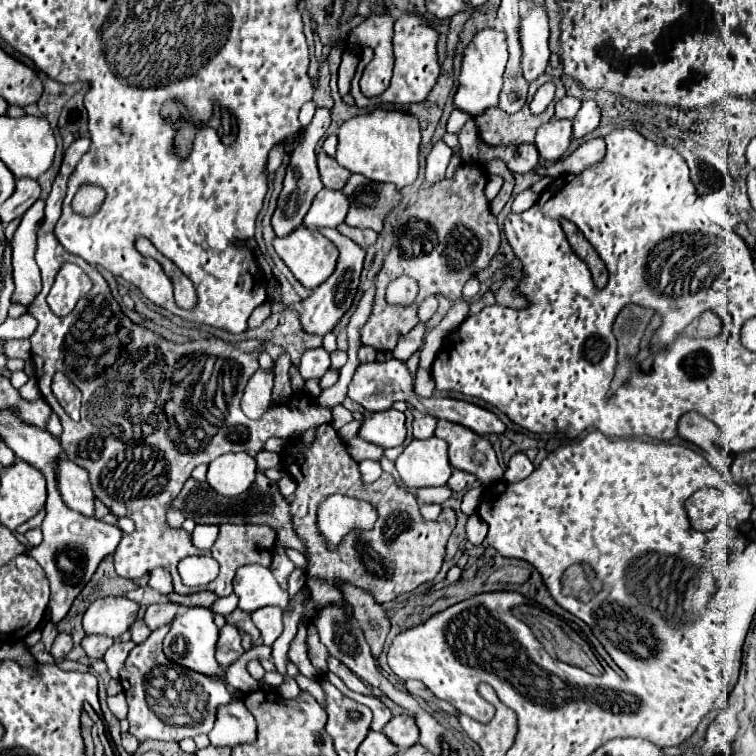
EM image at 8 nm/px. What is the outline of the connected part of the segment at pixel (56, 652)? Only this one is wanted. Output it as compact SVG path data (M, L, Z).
M60 632L60 634L56 636L56 640L54 640L54 644L52 644L50 654L52 654L56 660L64 660L66 654L70 652L70 648L72 648L72 636L66 634L66 632Z

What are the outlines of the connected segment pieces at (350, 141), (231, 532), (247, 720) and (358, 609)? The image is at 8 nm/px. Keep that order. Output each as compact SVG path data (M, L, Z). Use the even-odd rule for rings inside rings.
M376 108L354 116L340 126L336 160L352 174L364 174L370 180L392 182L396 188L404 188L414 184L418 176L418 146L420 128L416 116L400 110Z
M222 524L218 540L214 542L214 546L210 550L204 550L204 554L212 556L220 564L220 574L214 578L212 584L208 584L204 588L210 588L218 596L228 596L228 594L232 594L232 578L240 566L254 564L254 562L258 562L262 566L270 566L272 554L274 554L274 532L270 530L269 526L260 524Z
M232 700L230 704L220 706L208 738L212 746L234 748L238 744L252 744L256 742L256 720L244 708L242 700Z
M342 584L342 594L346 602L352 606L354 618L358 620L364 632L364 638L372 648L374 658L378 658L386 640L386 634L390 630L390 622L384 618L382 606L378 606L376 600L372 600L372 596L368 596L366 592L360 592L358 588L352 588L348 584Z

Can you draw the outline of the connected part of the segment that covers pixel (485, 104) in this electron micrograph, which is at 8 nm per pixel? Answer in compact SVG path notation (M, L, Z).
M484 28L474 34L474 38L466 44L462 54L462 66L458 76L458 90L454 94L454 106L468 112L470 116L478 116L490 106L498 104L498 94L502 90L502 74L508 62L506 48L506 32L496 28Z

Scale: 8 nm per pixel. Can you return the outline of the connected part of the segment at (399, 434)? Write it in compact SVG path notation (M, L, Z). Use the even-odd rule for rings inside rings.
M390 408L382 412L374 412L368 420L362 422L358 436L370 444L382 446L382 448L394 448L400 446L406 438L404 428L404 414Z

